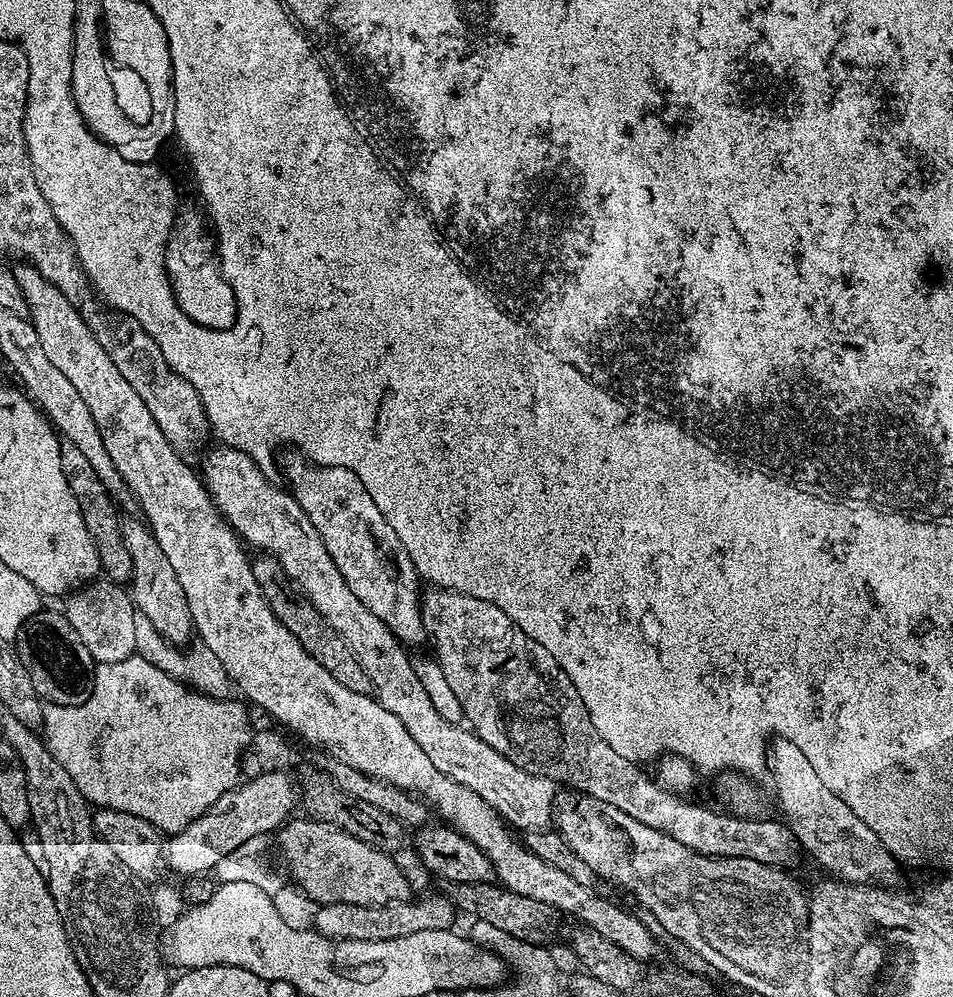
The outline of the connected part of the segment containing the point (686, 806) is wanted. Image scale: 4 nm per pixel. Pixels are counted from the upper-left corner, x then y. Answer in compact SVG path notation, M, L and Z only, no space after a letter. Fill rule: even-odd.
M432 586L423 593L420 613L425 633L431 639L432 636L436 639L434 658L442 666L442 674L446 674L446 682L450 682L458 702L462 702L467 727L478 738L482 738L486 746L498 750L498 754L510 762L528 772L550 778L557 785L564 787L565 784L573 788L576 794L593 796L598 802L606 802L622 810L622 814L642 822L642 826L662 830L662 834L670 834L674 842L682 842L682 846L703 856L750 858L754 862L773 866L789 866L802 856L795 834L783 819L760 820L753 816L738 816L728 810L719 812L704 804L694 804L688 800L690 798L666 790L649 773L648 777L637 761L622 758L622 754L610 750L606 738L594 730L586 702L582 702L578 690L574 690L574 682L570 682L566 670L558 666L554 654L550 654L546 646L534 642L534 638L530 638L530 634L523 632L511 618L502 614L494 602Z

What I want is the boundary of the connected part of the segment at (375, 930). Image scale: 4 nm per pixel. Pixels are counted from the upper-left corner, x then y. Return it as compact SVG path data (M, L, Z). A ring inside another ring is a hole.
M444 894L424 896L421 900L409 898L382 906L334 904L331 905L330 912L332 912L331 935L337 940L385 940L402 938L406 934L418 934L418 930L451 929L452 919L458 916L456 905Z

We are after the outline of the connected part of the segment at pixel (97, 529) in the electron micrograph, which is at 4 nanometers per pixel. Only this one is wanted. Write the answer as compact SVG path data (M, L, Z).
M61 439L60 457L62 458L62 474L66 474L70 494L74 494L74 498L82 510L82 518L86 522L86 530L92 536L103 575L107 579L117 582L131 581L132 559L130 550L126 550L126 542L122 538L121 517L116 516L115 506L117 507L117 505L114 503L113 496L106 490L106 486L100 481L98 474L94 474L94 466L90 466L90 462L82 455L82 450L78 450L78 446L74 446L74 442Z

